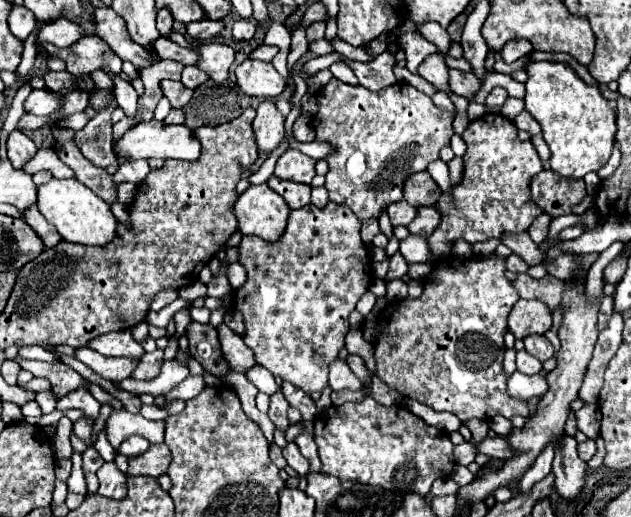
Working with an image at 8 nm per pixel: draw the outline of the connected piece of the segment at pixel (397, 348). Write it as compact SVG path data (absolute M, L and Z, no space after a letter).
M492 253L484 259L456 259L448 257L438 261L426 279L424 291L418 299L394 301L380 315L382 337L376 343L376 375L392 389L408 399L416 399L434 411L454 413L460 421L470 417L490 419L502 415L528 417L528 403L512 399L506 389L504 361L504 333L508 329L508 315L520 299L512 281L506 279L506 259Z

